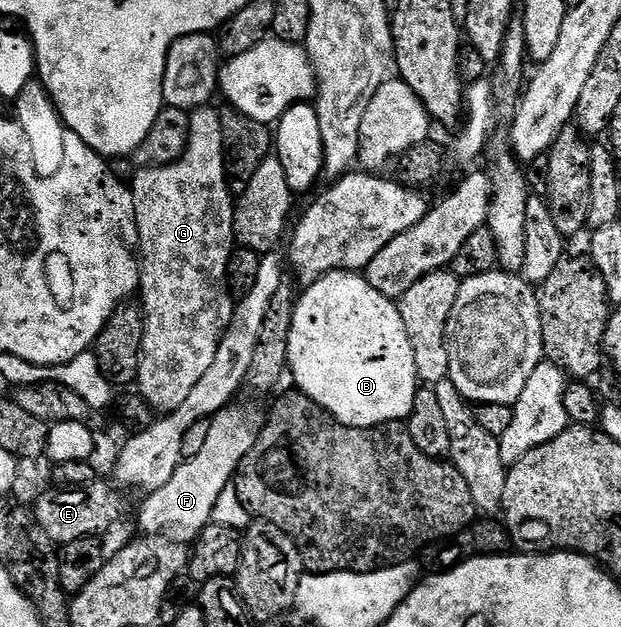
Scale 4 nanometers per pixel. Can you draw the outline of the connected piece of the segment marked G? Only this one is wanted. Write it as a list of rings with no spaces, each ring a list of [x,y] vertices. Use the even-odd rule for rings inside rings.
[[[208,104],[190,111],[189,140],[178,160],[168,166],[136,169],[135,177],[129,183],[135,205],[133,226],[139,229],[139,290],[143,294],[143,344],[139,355],[137,390],[151,405],[152,411],[163,416],[181,408],[197,380],[205,376],[209,364],[213,364],[213,356],[217,356],[217,344],[235,311],[233,295],[227,289],[227,265],[237,248],[235,202],[227,187],[229,171],[223,145],[223,125],[219,110],[213,107]]]

